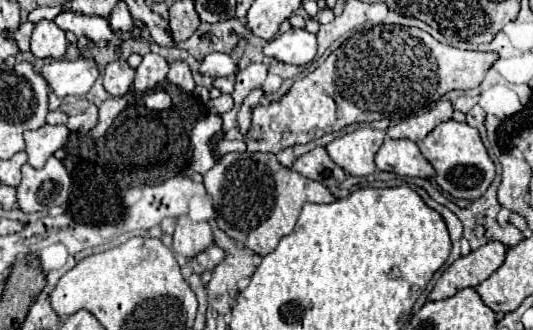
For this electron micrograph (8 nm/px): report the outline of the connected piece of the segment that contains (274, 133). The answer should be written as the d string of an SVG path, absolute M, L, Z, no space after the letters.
M375 26L367 32L359 32L353 38L345 40L335 52L331 52L329 58L315 72L295 80L289 92L283 94L283 98L273 100L267 106L259 104L253 110L251 128L245 134L247 152L277 154L283 148L289 148L295 144L307 144L311 140L317 140L325 134L337 132L357 122L373 122L373 120L391 118L391 116L393 116L393 122L399 122L411 116L413 112L435 104L441 96L445 96L451 90L477 88L497 58L499 54L495 52L469 52L469 50L459 50L459 48L441 44L419 28Z

